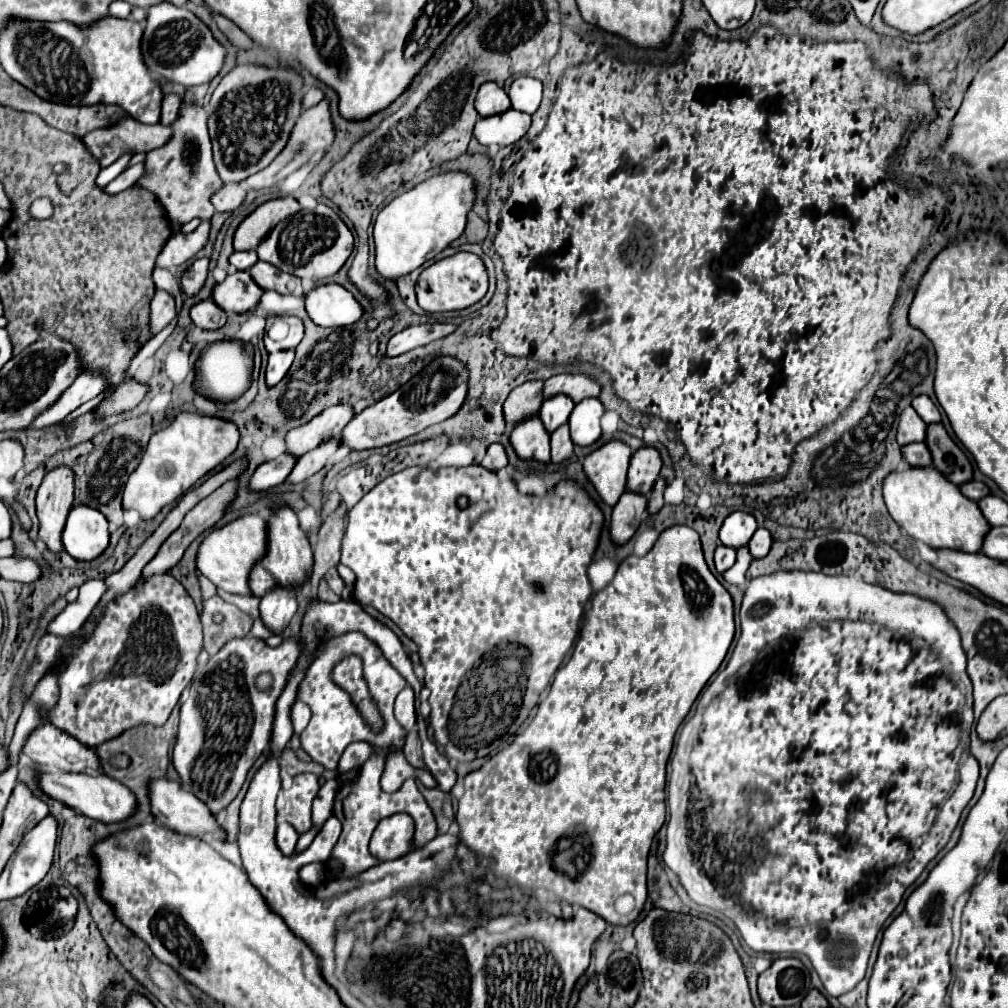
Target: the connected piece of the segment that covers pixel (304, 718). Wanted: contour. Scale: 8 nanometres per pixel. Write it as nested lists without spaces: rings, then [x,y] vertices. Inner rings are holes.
[[[295,702],[295,706],[291,708],[291,724],[293,724],[293,732],[301,734],[305,730],[305,726],[309,724],[309,716],[311,710],[307,708],[307,704],[299,704]]]

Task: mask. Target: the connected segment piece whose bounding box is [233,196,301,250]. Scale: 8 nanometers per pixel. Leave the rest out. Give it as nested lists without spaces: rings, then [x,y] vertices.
[[[291,196],[273,198],[273,200],[263,202],[239,224],[235,238],[233,238],[235,250],[257,248],[257,244],[267,236],[267,232],[271,232],[271,228],[275,228],[275,224],[279,224],[279,220],[283,220],[299,210],[301,210],[299,202]]]

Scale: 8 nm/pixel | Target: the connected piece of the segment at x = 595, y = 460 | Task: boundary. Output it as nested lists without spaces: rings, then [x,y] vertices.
[[[609,440],[585,456],[585,472],[609,506],[615,506],[619,496],[625,492],[631,454],[631,448],[623,440]]]

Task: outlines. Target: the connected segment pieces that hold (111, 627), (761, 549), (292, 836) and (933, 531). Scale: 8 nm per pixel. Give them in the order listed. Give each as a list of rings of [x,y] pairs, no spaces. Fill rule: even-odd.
[[[167,572],[139,578],[127,592],[115,596],[103,606],[101,616],[95,620],[93,632],[85,634],[83,628],[79,628],[69,636],[45,634],[39,640],[35,648],[35,660],[23,676],[23,702],[29,702],[37,682],[45,674],[59,670],[59,700],[51,710],[41,710],[41,716],[55,728],[67,732],[69,736],[75,736],[87,748],[97,748],[99,744],[121,736],[125,730],[137,724],[163,726],[177,706],[181,692],[195,674],[197,654],[201,646],[203,634],[199,612],[185,588]],[[63,648],[69,648],[69,654],[61,654]]]
[[[757,528],[757,532],[753,534],[753,538],[751,538],[751,542],[749,542],[749,548],[751,548],[753,558],[763,558],[763,556],[767,556],[771,544],[773,544],[771,532],[769,532],[767,528]]]
[[[279,822],[279,824],[277,824],[275,844],[277,844],[277,848],[279,848],[285,856],[293,854],[295,844],[297,844],[297,838],[299,838],[299,834],[295,832],[295,828],[291,828],[291,824],[287,824],[287,822]]]
[[[931,466],[893,472],[883,484],[883,496],[889,514],[907,532],[907,536],[933,550],[955,548],[961,552],[981,552],[983,538],[991,530],[991,524],[981,514],[977,502],[967,500],[955,484],[939,476]]]

